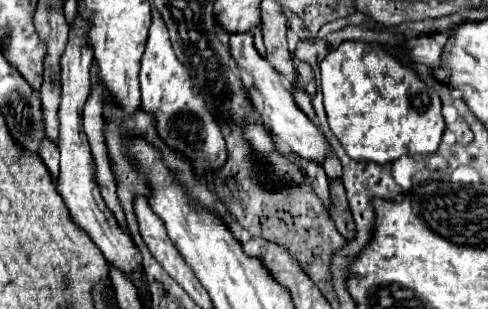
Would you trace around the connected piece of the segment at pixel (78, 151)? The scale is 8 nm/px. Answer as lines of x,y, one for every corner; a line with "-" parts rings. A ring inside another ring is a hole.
76,16
76,22
70,30
68,46
62,56
62,100
60,100
60,178
58,178
58,192
64,198
70,216
76,226
80,226
92,240
94,244
102,250
104,258
118,266
130,282
140,282
140,266
142,266
142,256
134,242
118,228
118,222
114,214
106,208
98,184
94,180
94,166
92,166
92,154
90,154
90,144
82,126
82,110
88,100
88,94
92,90
90,84
90,64
92,64
92,50
86,44
86,30
88,24

